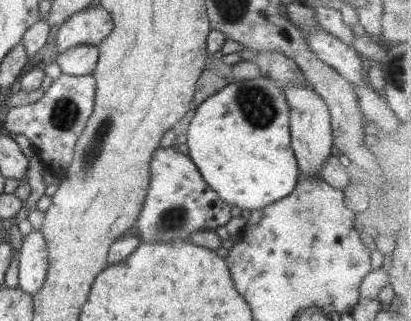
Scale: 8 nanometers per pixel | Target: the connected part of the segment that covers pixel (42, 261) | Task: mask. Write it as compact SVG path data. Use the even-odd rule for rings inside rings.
M33 230L21 242L21 248L16 254L20 290L32 296L41 290L49 268L47 255L45 239L39 231Z

